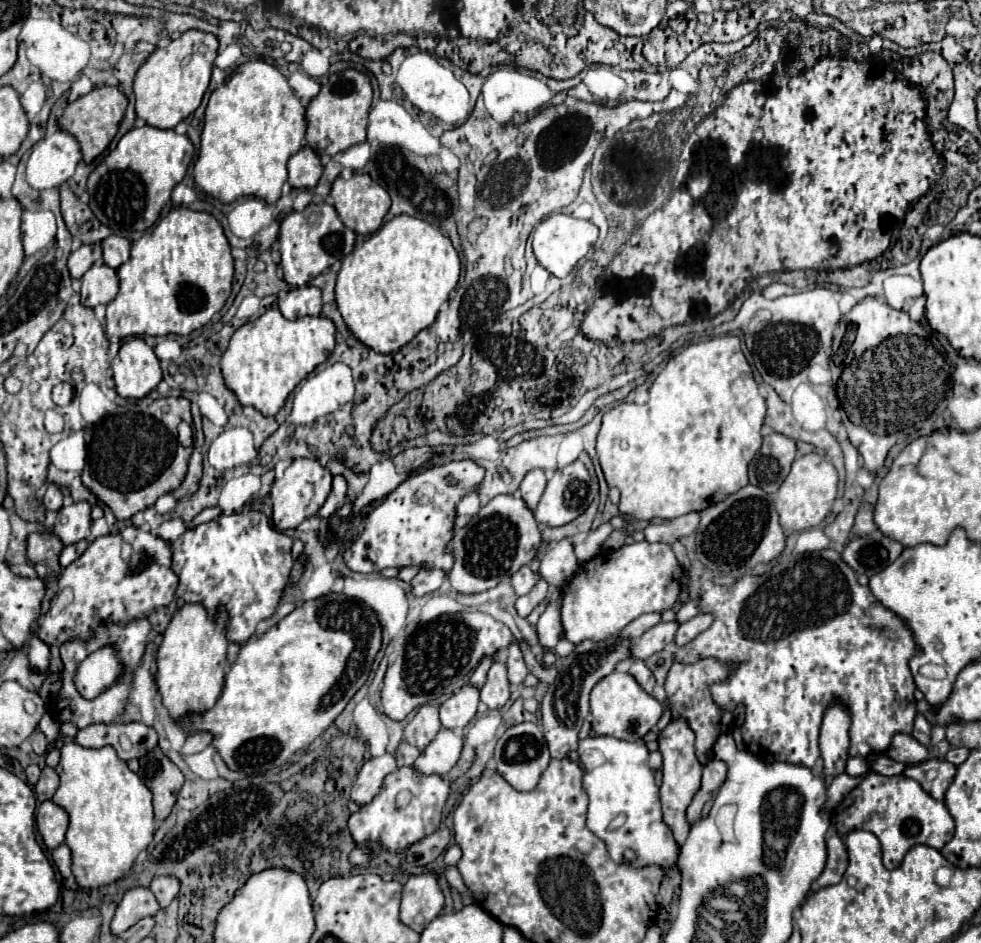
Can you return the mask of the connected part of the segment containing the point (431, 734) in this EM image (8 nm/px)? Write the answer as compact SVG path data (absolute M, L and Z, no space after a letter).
M424 704L416 716L408 722L408 726L404 728L404 740L412 746L416 746L418 750L424 750L440 732L440 720L438 720L438 708Z

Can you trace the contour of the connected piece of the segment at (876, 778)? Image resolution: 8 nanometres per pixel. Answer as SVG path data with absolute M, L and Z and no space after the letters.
M868 770L860 784L842 800L838 808L834 808L830 824L842 838L852 830L868 830L876 834L882 844L884 866L890 870L900 866L904 854L914 844L942 850L954 832L954 820L946 804L928 796L916 780L906 776L888 778L874 770Z

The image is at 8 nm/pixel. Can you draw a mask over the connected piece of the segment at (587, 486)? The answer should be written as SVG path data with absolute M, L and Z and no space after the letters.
M576 460L564 468L558 468L554 472L554 476L548 480L546 490L534 510L534 518L536 518L536 522L548 524L548 526L564 526L586 512L586 508L594 500L594 494L596 494L596 490L592 488L592 478L590 478L586 466L580 460Z

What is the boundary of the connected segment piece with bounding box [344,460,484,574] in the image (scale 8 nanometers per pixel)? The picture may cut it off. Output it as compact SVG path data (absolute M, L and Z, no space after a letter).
M472 460L450 462L426 472L412 472L394 492L390 492L366 518L362 532L354 534L352 546L344 552L344 560L354 572L380 572L384 568L404 568L424 564L426 568L444 568L450 572L454 560L444 550L452 538L454 506L460 496L476 492L476 484L484 478L484 468Z

